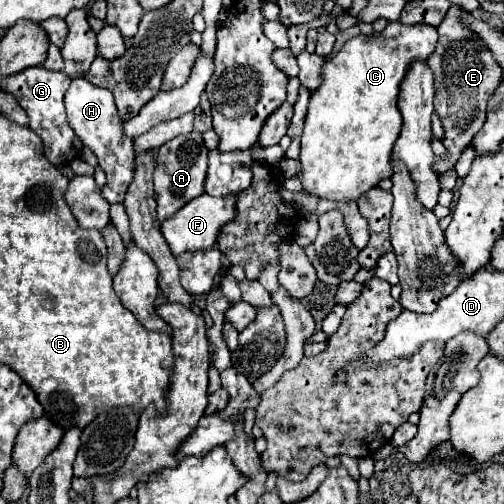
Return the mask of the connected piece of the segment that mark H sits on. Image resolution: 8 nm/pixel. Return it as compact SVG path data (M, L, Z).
M75 78L75 80L71 80L71 86L65 94L65 108L67 108L67 120L69 120L71 128L75 130L75 134L83 142L83 146L93 150L99 166L103 168L103 172L107 176L107 184L103 186L101 194L105 194L105 200L109 204L123 202L127 188L135 176L135 152L133 152L133 140L125 138L125 134L121 134L123 120L117 114L113 94L109 94L109 90L105 90L105 88L93 86L85 78Z

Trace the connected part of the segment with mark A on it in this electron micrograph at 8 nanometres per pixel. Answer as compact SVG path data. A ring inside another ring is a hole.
M199 132L179 134L177 138L165 142L157 150L157 168L153 174L155 180L155 200L157 200L157 220L165 222L173 214L177 214L189 200L201 196L205 190L207 178L207 146Z

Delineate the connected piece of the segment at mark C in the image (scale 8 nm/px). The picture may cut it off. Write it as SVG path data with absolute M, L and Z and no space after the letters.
M399 20L389 22L387 28L371 38L353 36L343 48L323 66L321 82L311 92L309 110L305 116L305 128L301 136L301 180L309 194L329 200L357 200L363 192L377 186L383 178L391 178L391 150L401 130L401 114L397 108L399 86L417 60L427 60L435 50L437 30L425 24L403 24Z

